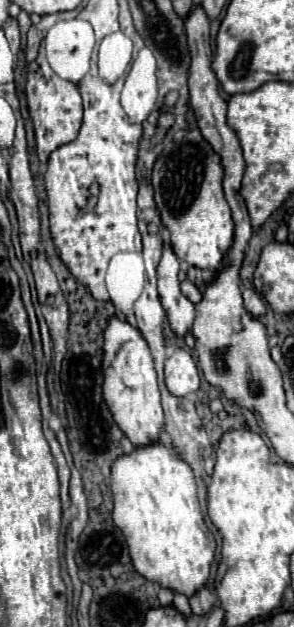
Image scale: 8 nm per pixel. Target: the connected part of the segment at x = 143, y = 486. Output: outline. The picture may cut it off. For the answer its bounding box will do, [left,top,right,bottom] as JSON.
[111,443,215,597]

